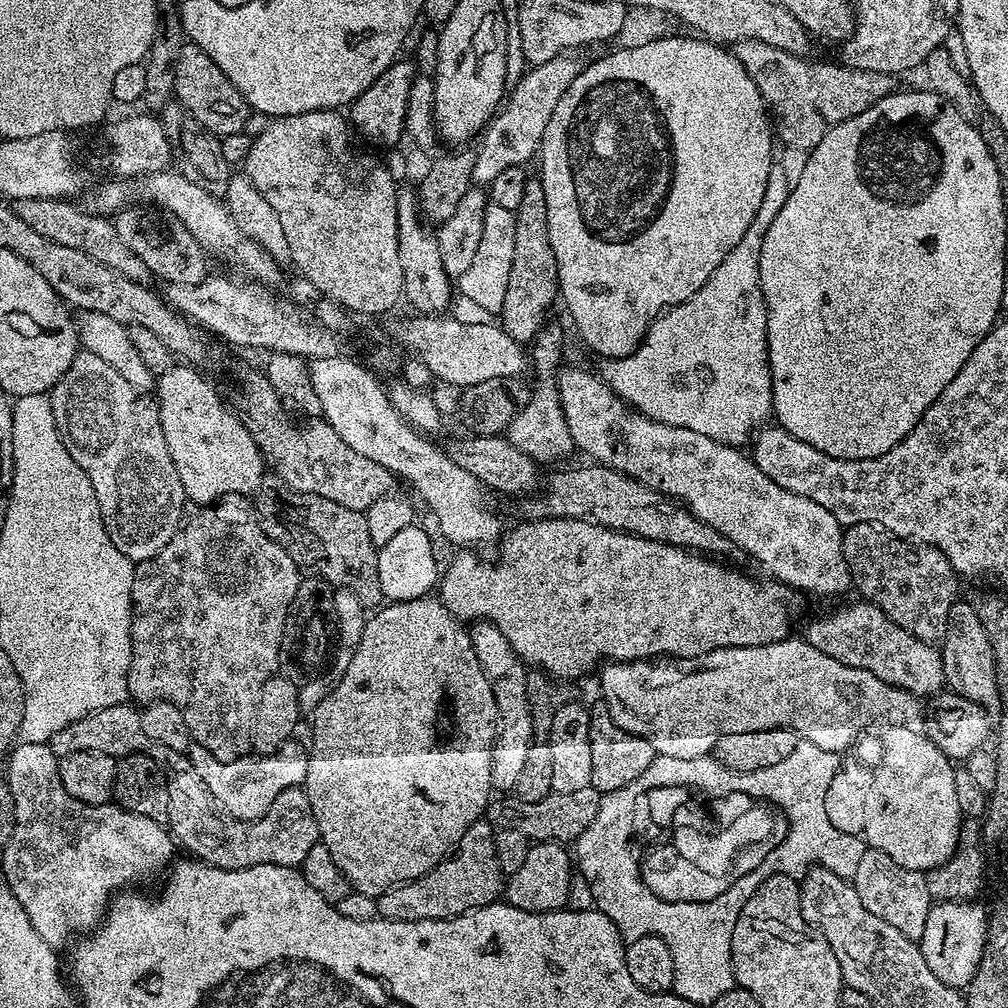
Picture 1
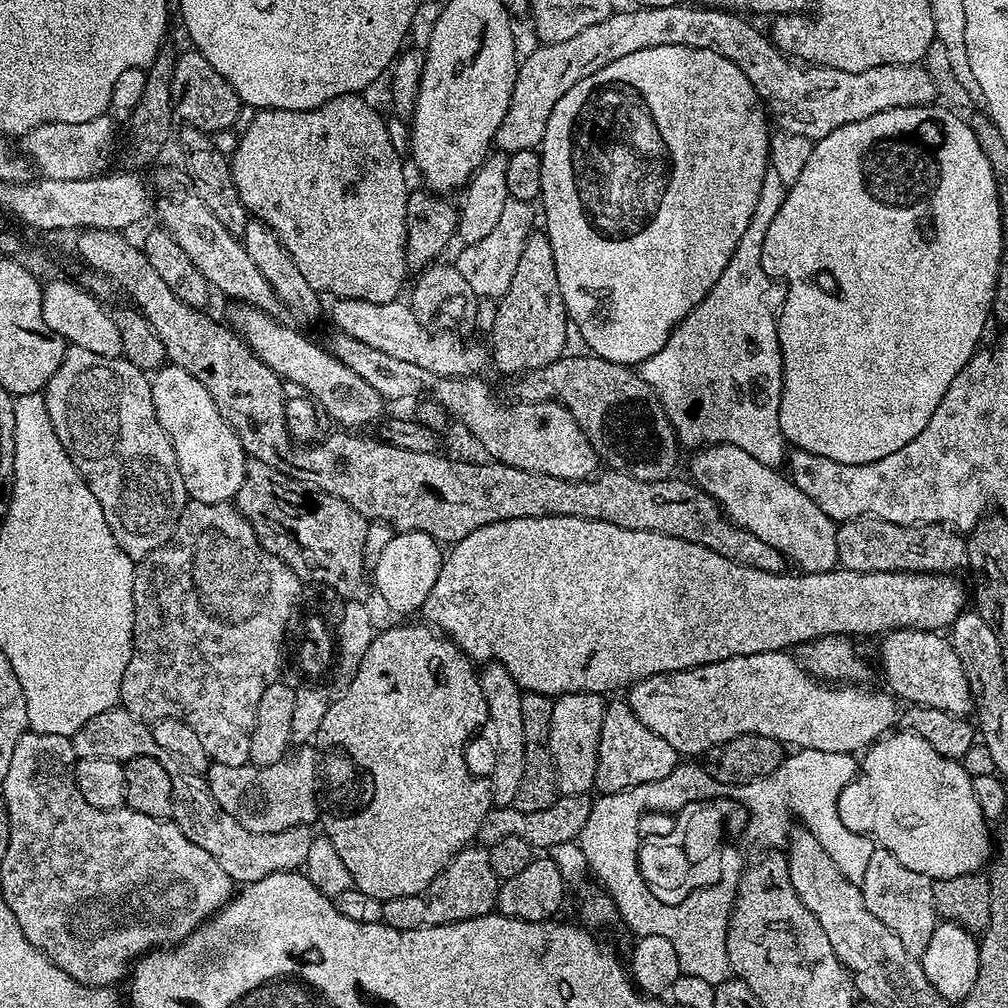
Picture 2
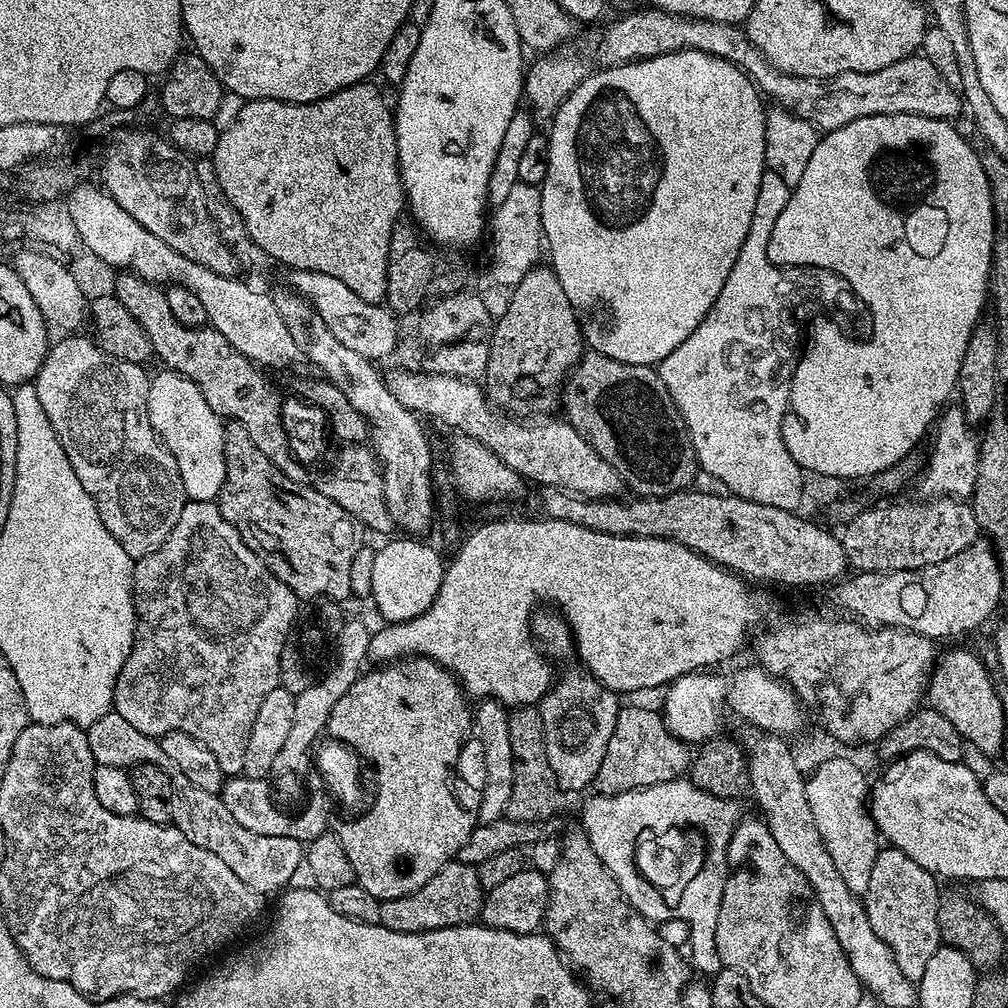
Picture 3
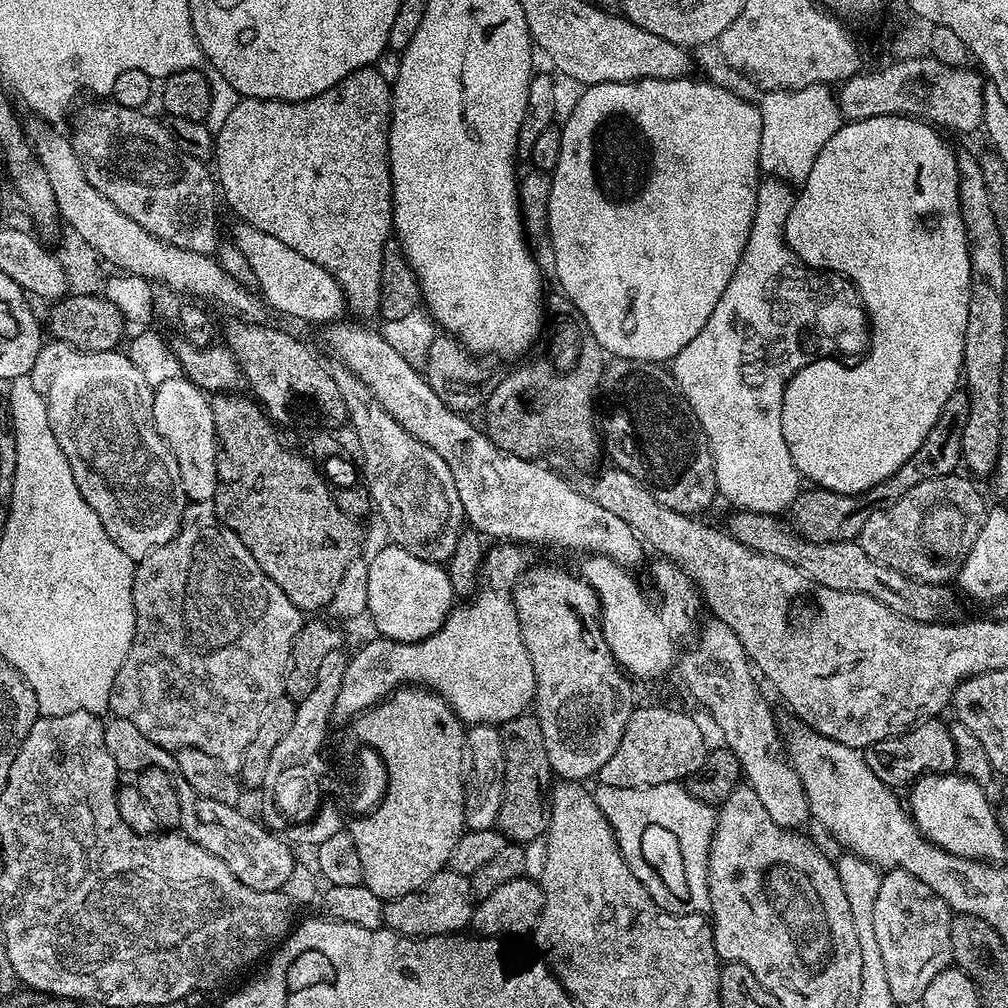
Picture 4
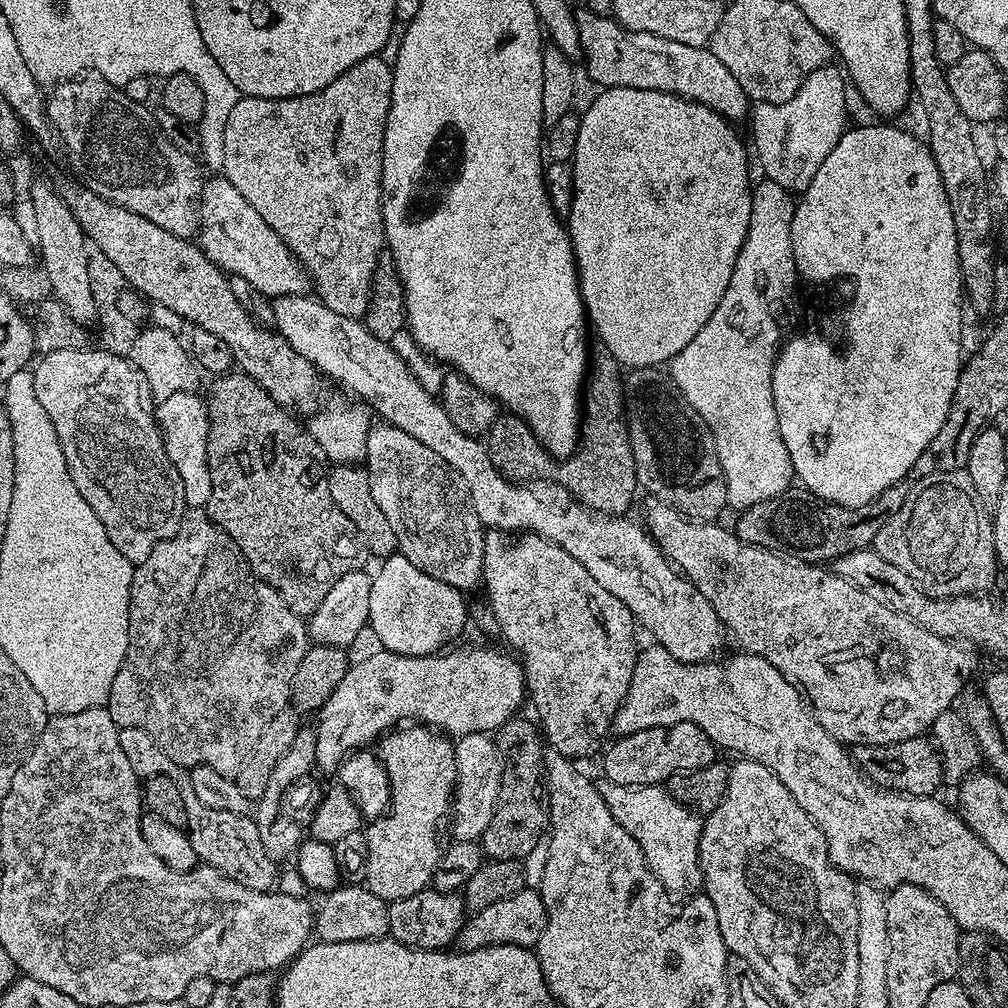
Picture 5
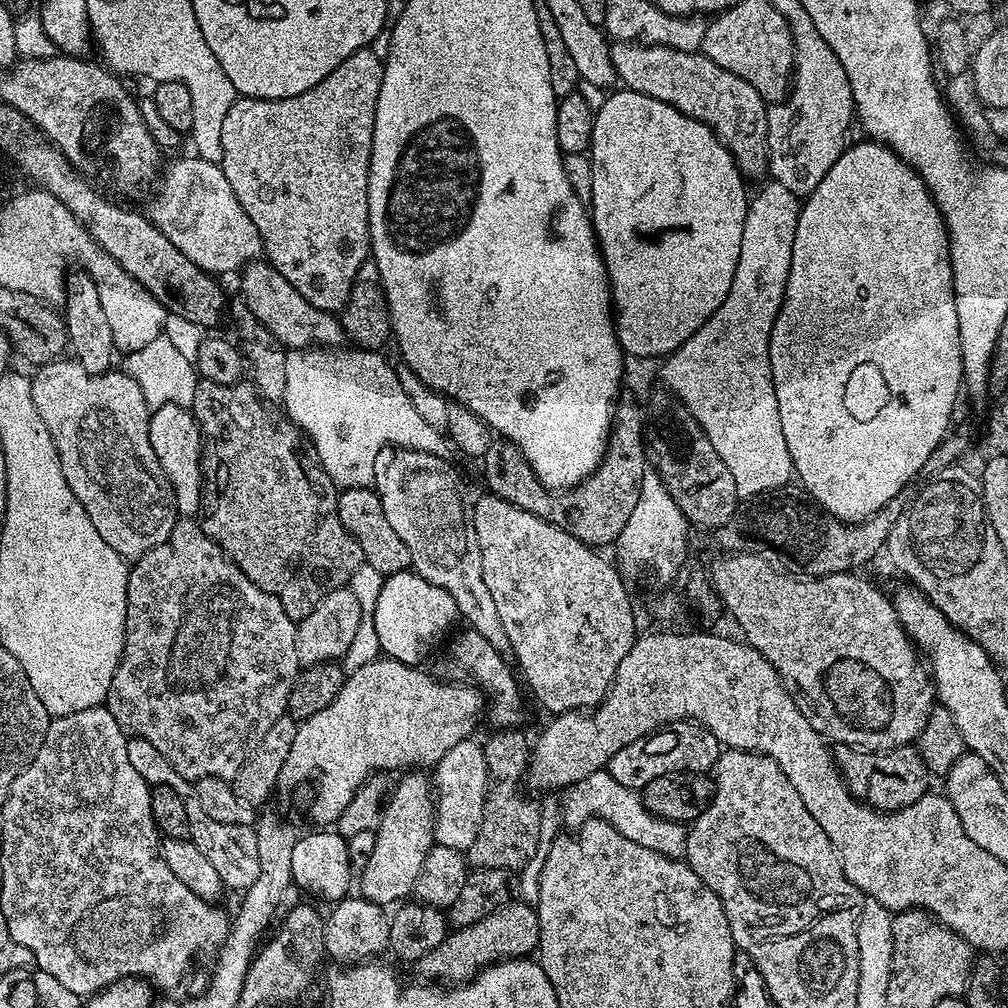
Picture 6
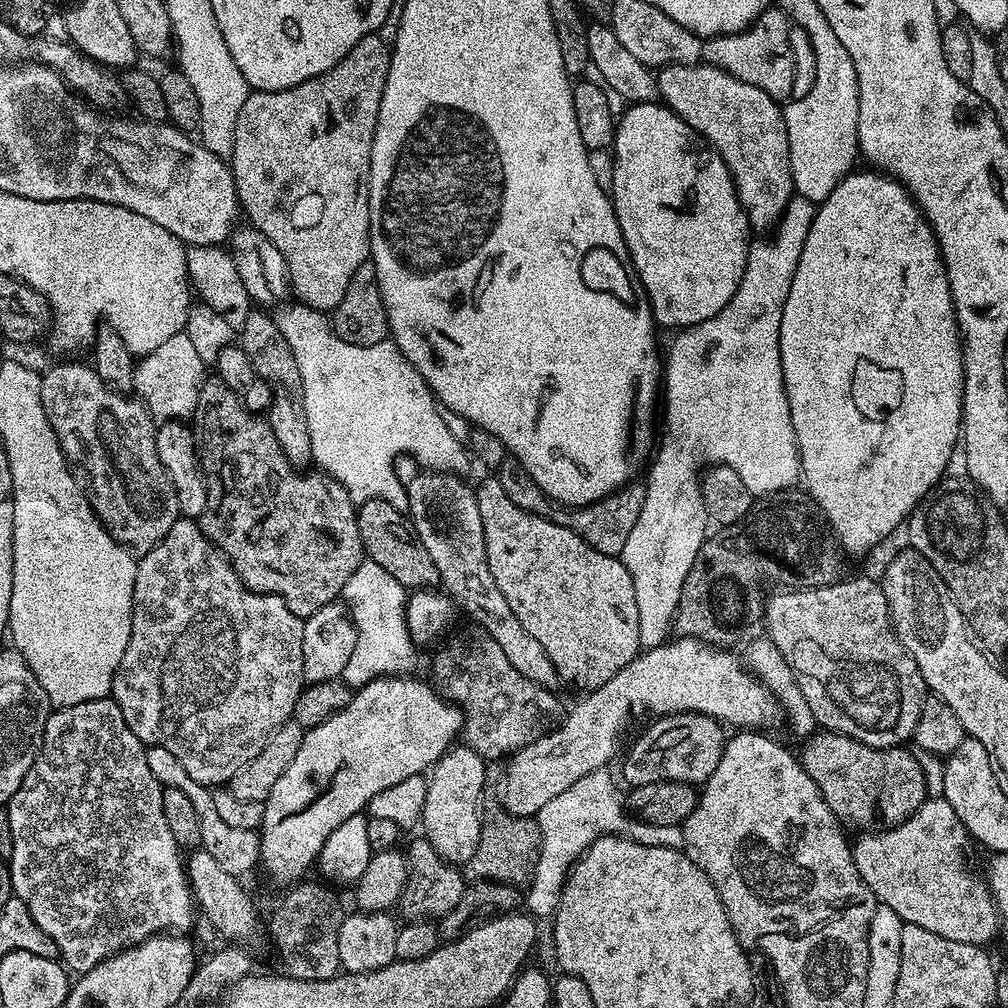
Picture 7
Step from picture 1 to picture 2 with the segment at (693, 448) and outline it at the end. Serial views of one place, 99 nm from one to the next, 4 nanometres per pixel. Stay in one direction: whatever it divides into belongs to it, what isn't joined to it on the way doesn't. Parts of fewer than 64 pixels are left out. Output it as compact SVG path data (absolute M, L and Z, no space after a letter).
M714 444L705 446L695 453L692 460L691 479L696 487L706 494L715 498L717 504L724 509L725 516L739 528L744 528L750 534L762 538L774 550L778 550L780 555L792 560L797 564L800 572L831 572L838 564L838 542L836 541L837 521L832 520L798 486L792 484L791 479L783 471L777 470L758 462L746 450L738 450L738 446L729 444Z

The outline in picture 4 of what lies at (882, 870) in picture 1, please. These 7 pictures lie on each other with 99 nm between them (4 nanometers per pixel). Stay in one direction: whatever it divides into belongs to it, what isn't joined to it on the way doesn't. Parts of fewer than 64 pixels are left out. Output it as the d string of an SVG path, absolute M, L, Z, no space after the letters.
M889 868L880 877L878 886L878 899L874 902L874 935L878 937L878 947L882 953L882 963L886 965L886 979L890 985L890 994L897 1005L915 1005L926 994L926 986L937 974L942 974L952 964L952 951L950 950L950 922L953 911L948 903L926 882L914 878L901 868Z

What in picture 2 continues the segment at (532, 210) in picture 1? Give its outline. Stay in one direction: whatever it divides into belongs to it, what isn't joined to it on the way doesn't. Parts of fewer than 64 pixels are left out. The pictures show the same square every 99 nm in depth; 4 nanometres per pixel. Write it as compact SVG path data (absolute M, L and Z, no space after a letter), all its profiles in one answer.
M534 230L522 246L518 266L510 290L499 297L494 326L490 333L490 360L500 372L519 374L530 368L543 368L565 355L570 333L568 311L562 302L562 290L558 290L558 270L554 270L554 250L550 250L550 238L543 230Z

